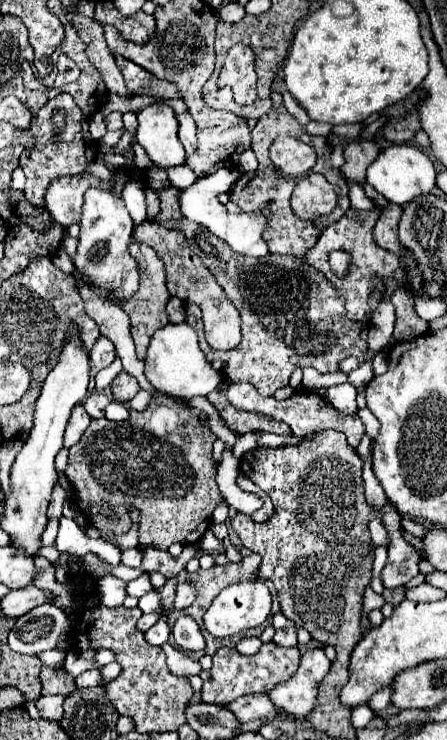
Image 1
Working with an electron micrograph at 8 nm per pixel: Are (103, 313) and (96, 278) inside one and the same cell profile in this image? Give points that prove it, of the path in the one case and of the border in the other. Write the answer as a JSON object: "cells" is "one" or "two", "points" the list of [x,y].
{"cells":"two","points":[[76,271],[81,273],[83,282],[88,284],[89,288],[99,298],[102,298],[109,304],[122,307]]}

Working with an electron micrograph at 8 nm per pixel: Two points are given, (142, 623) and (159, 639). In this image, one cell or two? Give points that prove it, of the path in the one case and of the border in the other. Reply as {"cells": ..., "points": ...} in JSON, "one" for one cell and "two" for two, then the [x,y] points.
{"cells":"two","points":[[144,633],[148,632],[153,626],[155,626],[155,624],[157,624],[162,615]]}

